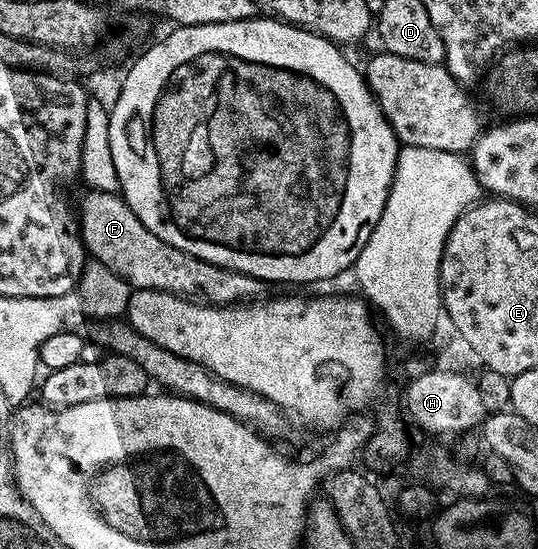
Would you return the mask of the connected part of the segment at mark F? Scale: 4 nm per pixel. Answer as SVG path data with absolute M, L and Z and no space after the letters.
M113 191L86 192L83 199L83 212L78 212L81 224L81 238L86 254L96 263L107 266L141 291L168 291L171 295L182 295L184 299L194 299L201 303L210 303L213 307L229 307L237 303L255 301L264 294L264 280L254 279L240 271L234 271L221 265L213 265L201 257L193 257L157 237L133 213L122 194Z

